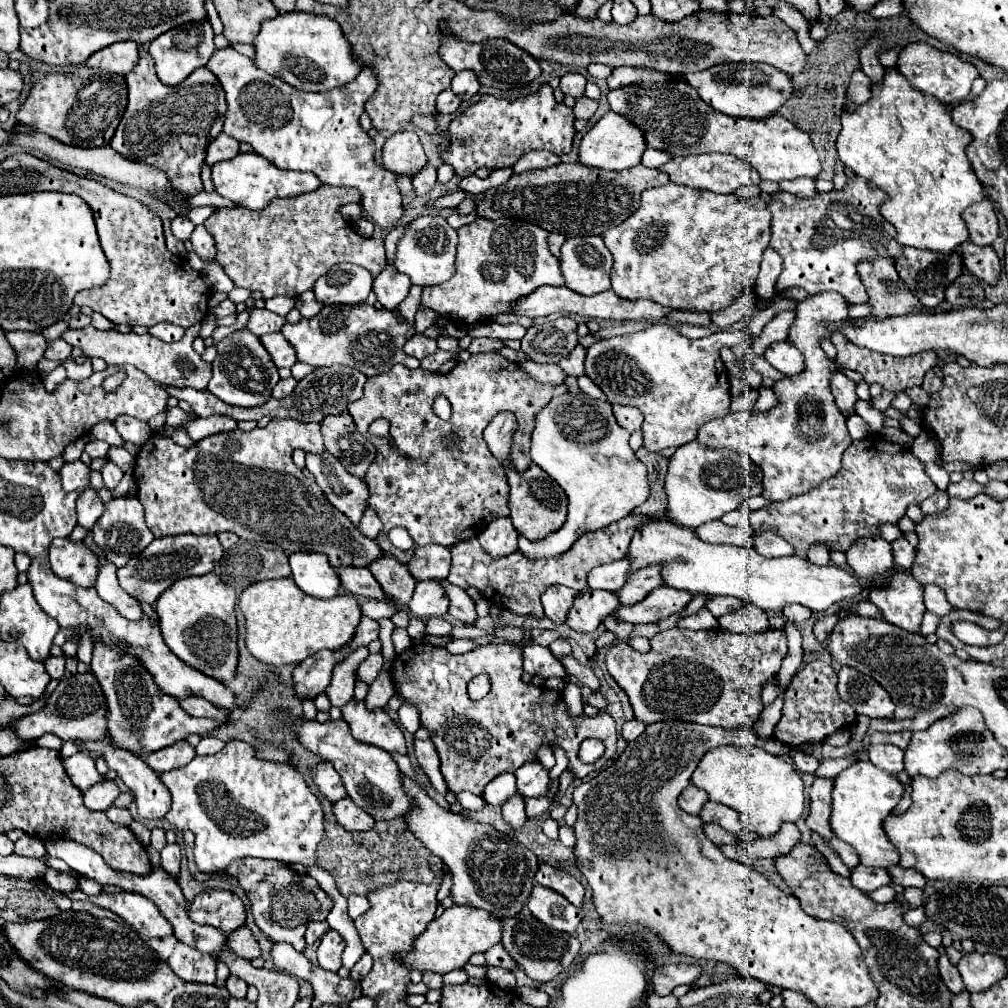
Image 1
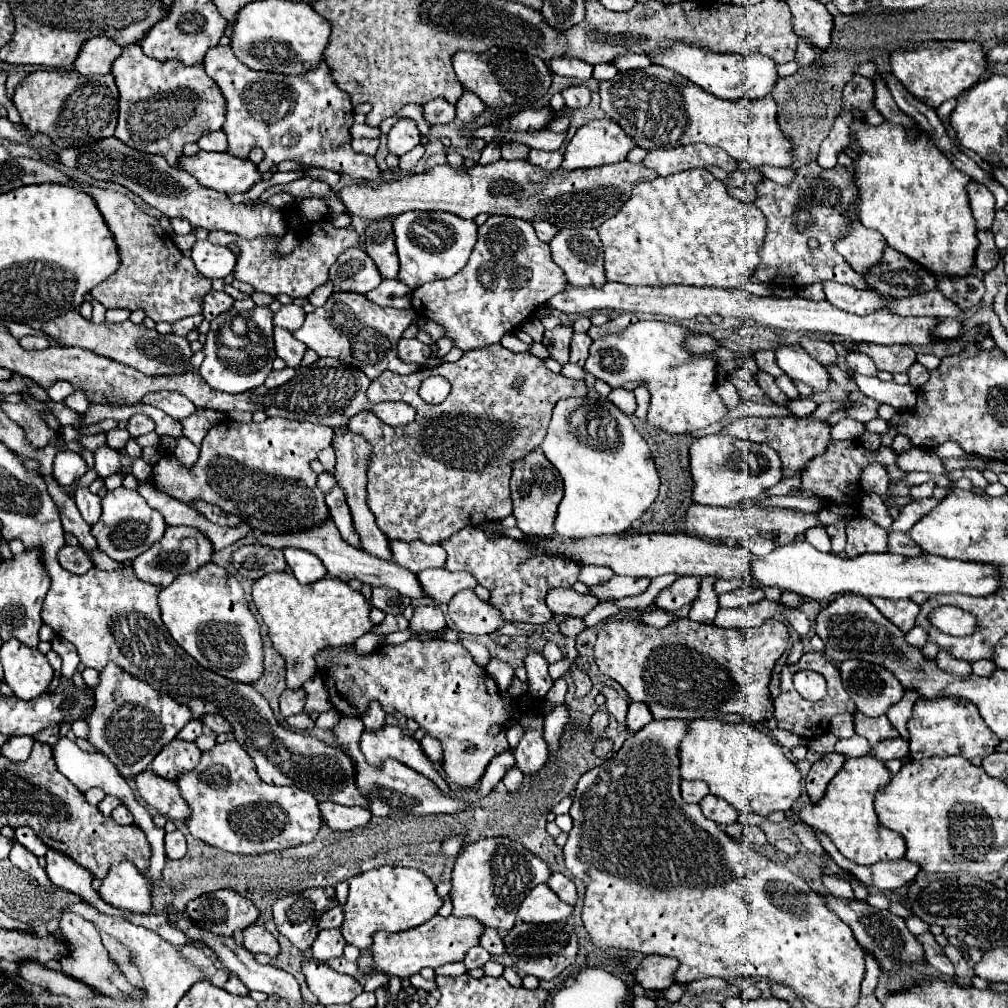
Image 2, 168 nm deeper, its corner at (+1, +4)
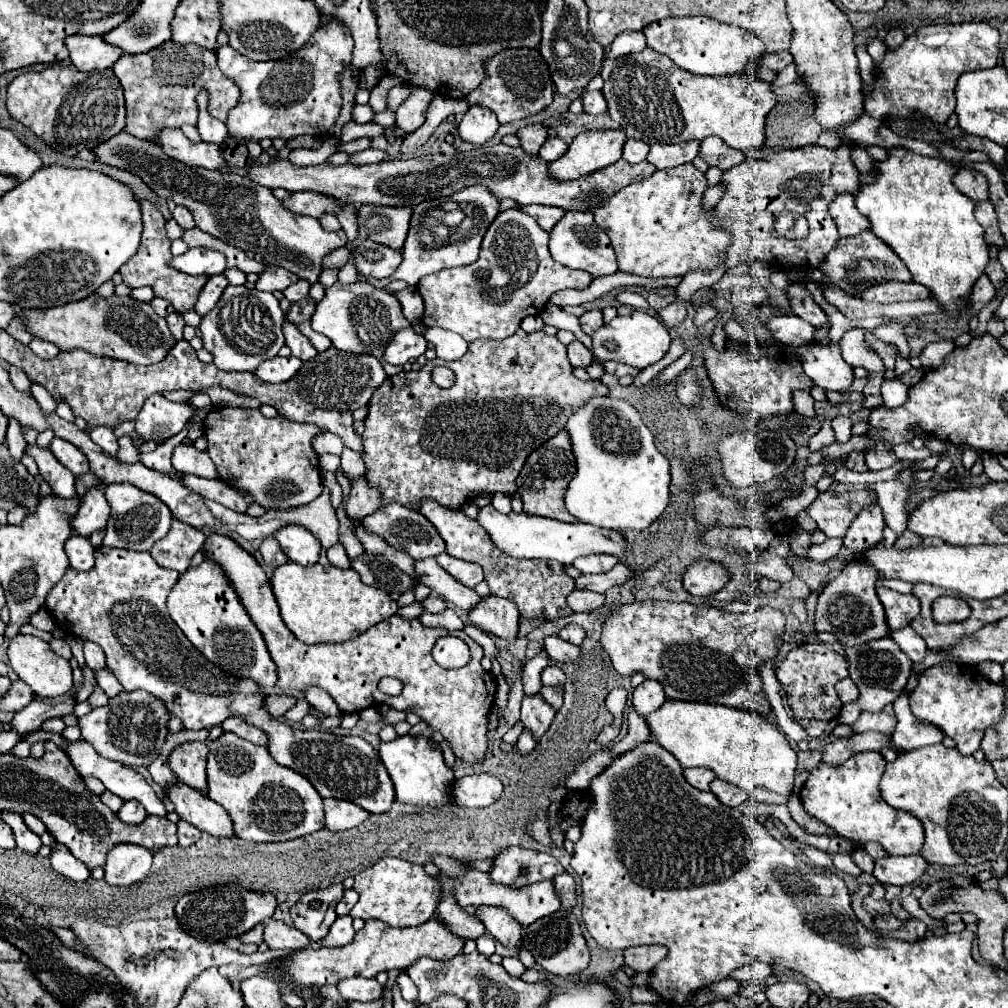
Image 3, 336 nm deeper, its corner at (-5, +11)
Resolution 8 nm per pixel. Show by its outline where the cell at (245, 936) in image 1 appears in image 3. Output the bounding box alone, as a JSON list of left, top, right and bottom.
[265,920,311,950]

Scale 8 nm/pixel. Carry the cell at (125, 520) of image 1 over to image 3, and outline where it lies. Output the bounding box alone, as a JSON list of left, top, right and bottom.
[103,484,171,550]

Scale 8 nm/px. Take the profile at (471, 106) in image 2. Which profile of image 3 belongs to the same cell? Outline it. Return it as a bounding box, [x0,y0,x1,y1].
[457,106,499,146]

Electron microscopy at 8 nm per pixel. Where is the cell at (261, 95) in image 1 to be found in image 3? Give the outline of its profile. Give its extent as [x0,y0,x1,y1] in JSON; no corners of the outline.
[217,14,353,140]

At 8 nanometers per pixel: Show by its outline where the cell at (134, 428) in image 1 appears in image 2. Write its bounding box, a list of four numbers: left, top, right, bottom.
[127,415,155,437]

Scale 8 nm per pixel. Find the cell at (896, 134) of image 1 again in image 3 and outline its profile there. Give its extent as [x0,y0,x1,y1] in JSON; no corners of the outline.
[855,148,989,318]

